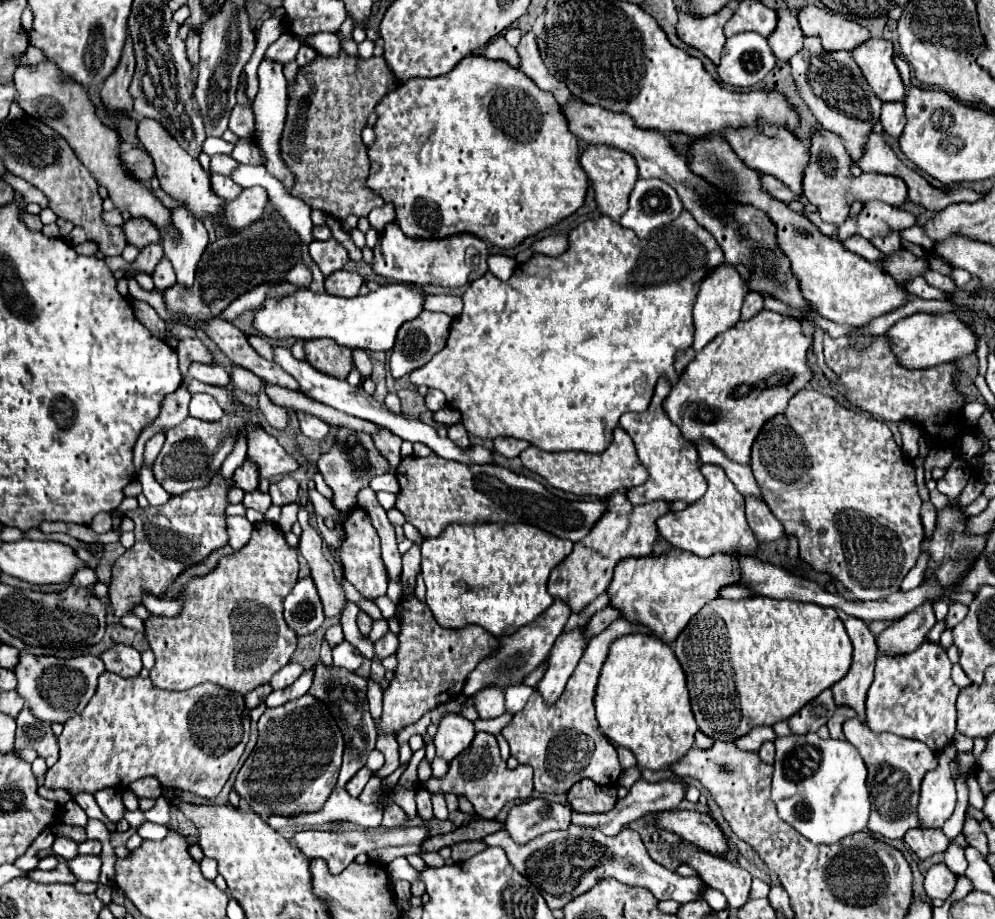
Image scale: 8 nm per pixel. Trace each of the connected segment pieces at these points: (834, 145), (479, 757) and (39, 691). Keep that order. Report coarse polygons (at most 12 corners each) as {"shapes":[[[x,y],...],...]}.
{"shapes":[[[810,138],[802,194],[840,226],[852,200],[902,206],[907,186],[878,172],[850,174],[842,140]],[[478,732],[430,794],[456,794],[494,820],[532,794],[532,766],[510,770],[492,734]],[[22,652],[14,674],[32,714],[64,724],[96,694],[104,662]]]}

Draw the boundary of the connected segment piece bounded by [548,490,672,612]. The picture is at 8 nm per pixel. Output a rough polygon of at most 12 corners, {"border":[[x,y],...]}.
{"border":[[612,492],[590,534],[548,580],[580,612],[606,592],[614,568],[648,556],[656,518],[672,502],[642,506]]}

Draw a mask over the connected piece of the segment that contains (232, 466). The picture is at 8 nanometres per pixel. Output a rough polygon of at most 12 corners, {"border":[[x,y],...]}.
{"border":[[238,436],[234,450],[224,460],[224,476],[232,476],[234,470],[246,460],[244,436]]}

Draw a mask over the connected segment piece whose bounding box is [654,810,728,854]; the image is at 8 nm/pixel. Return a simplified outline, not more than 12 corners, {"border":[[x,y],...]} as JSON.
{"border":[[656,814],[656,828],[712,854],[728,850],[708,814]]}

